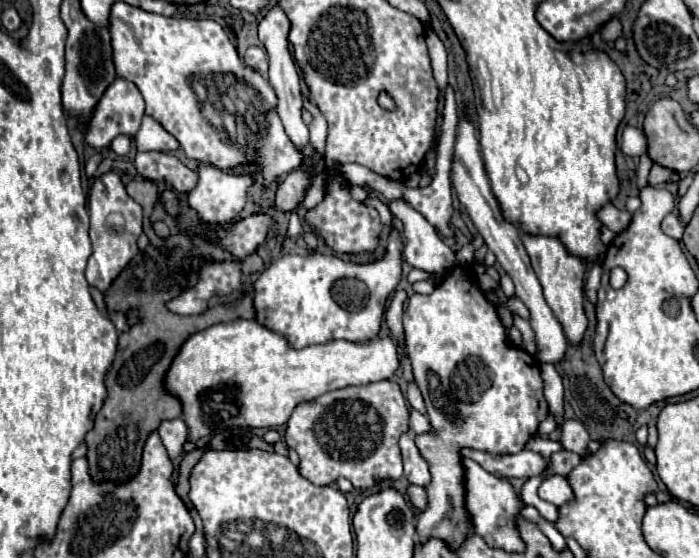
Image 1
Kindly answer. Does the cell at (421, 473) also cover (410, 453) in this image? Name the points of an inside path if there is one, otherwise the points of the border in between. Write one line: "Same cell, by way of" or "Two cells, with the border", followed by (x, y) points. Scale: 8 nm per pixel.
Same cell, by way of (416, 464)

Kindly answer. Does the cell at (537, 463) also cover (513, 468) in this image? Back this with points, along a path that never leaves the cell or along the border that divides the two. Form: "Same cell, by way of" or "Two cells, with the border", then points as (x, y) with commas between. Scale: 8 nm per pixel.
Same cell, by way of (525, 456)

